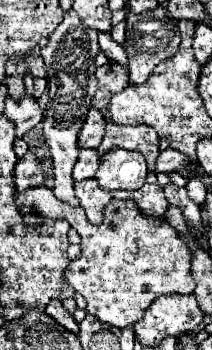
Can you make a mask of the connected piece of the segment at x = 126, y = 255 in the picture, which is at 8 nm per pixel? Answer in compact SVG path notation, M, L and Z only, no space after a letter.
M36 187L32 191L18 193L16 203L20 203L20 207L22 205L34 205L36 213L40 213L44 217L66 219L78 231L78 235L82 237L82 243L80 243L82 255L68 265L66 279L86 299L86 303L88 303L86 311L92 313L102 323L108 323L108 325L120 327L120 329L132 327L144 315L144 311L150 307L150 303L156 297L170 295L170 293L188 295L188 293L194 291L194 279L192 279L192 273L190 273L190 251L188 251L188 247L184 247L184 241L178 239L176 231L166 223L166 219L142 215L134 201L116 201L116 199L112 199L106 205L104 221L100 225L92 225L86 219L84 211L80 207L72 207L68 203L58 201L54 197L52 189L48 189L48 187Z

